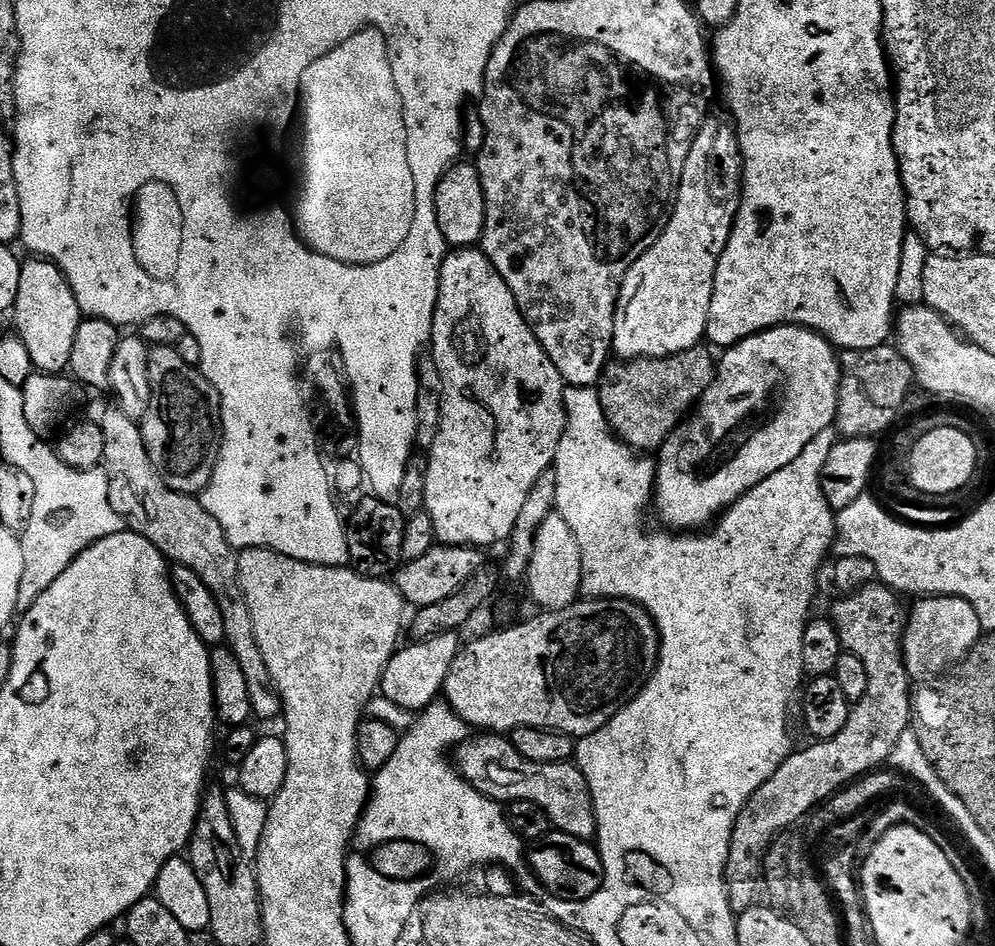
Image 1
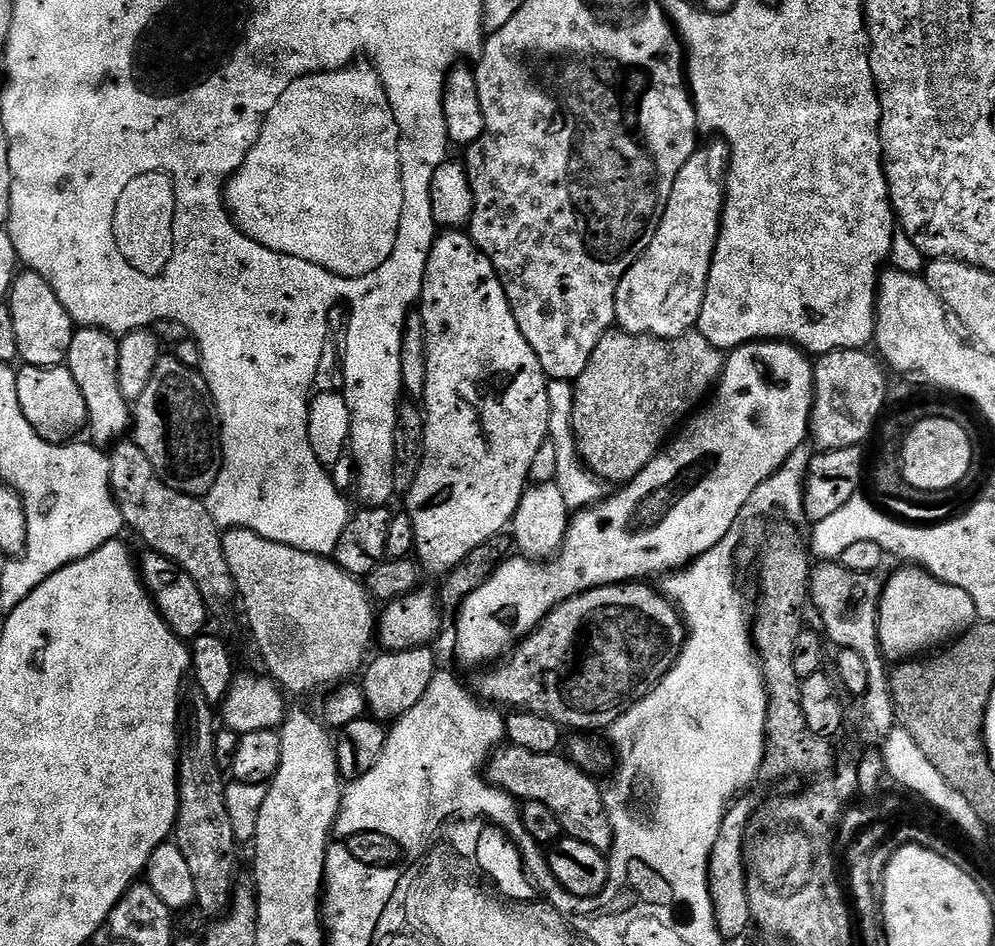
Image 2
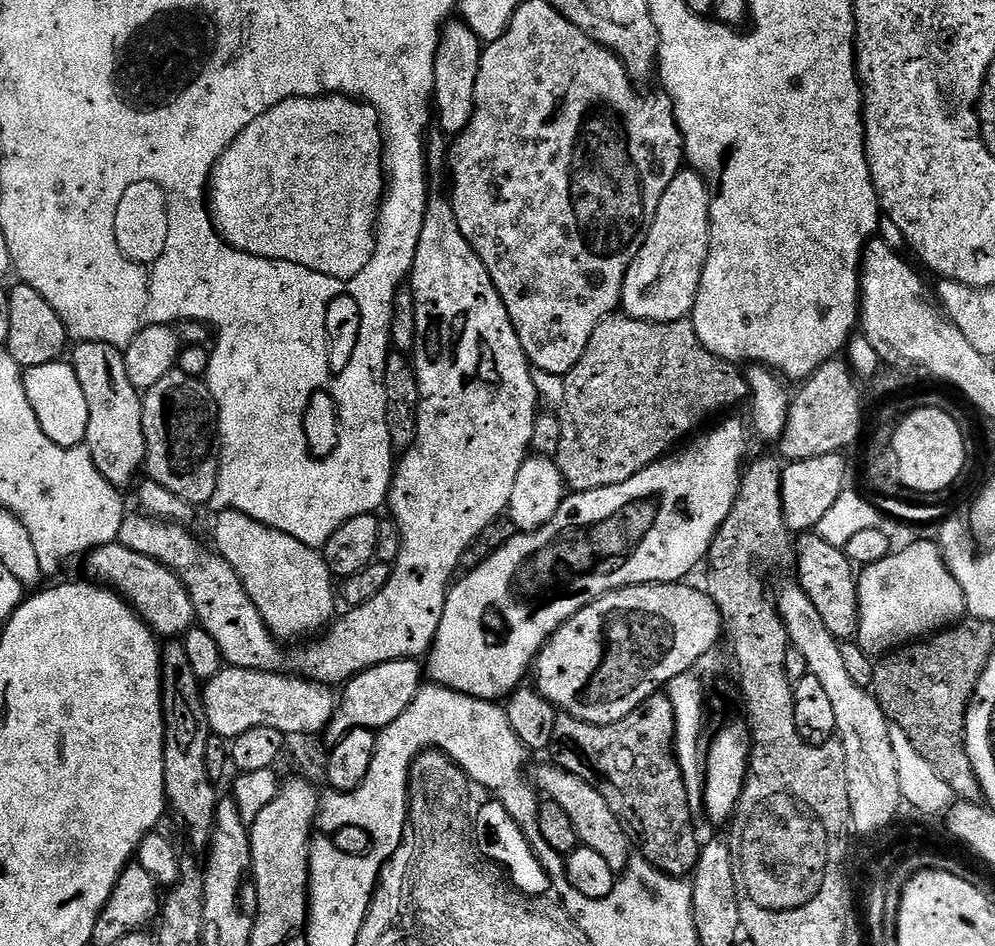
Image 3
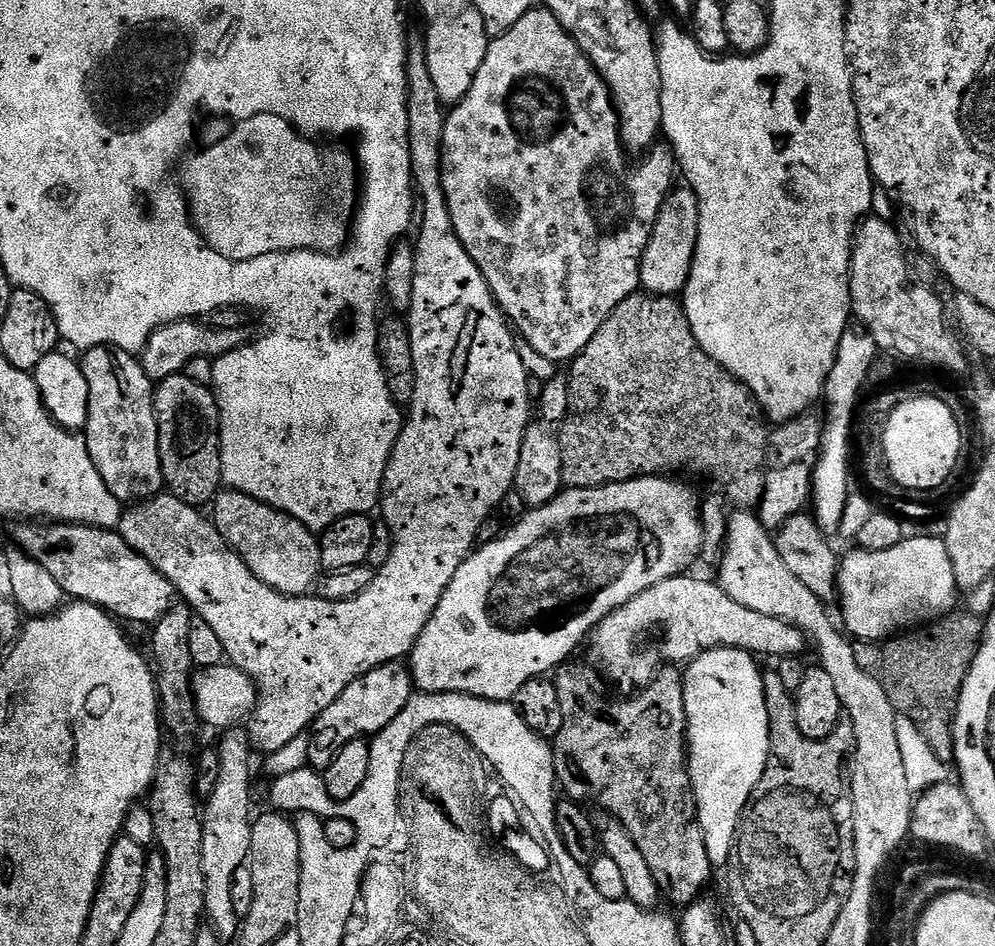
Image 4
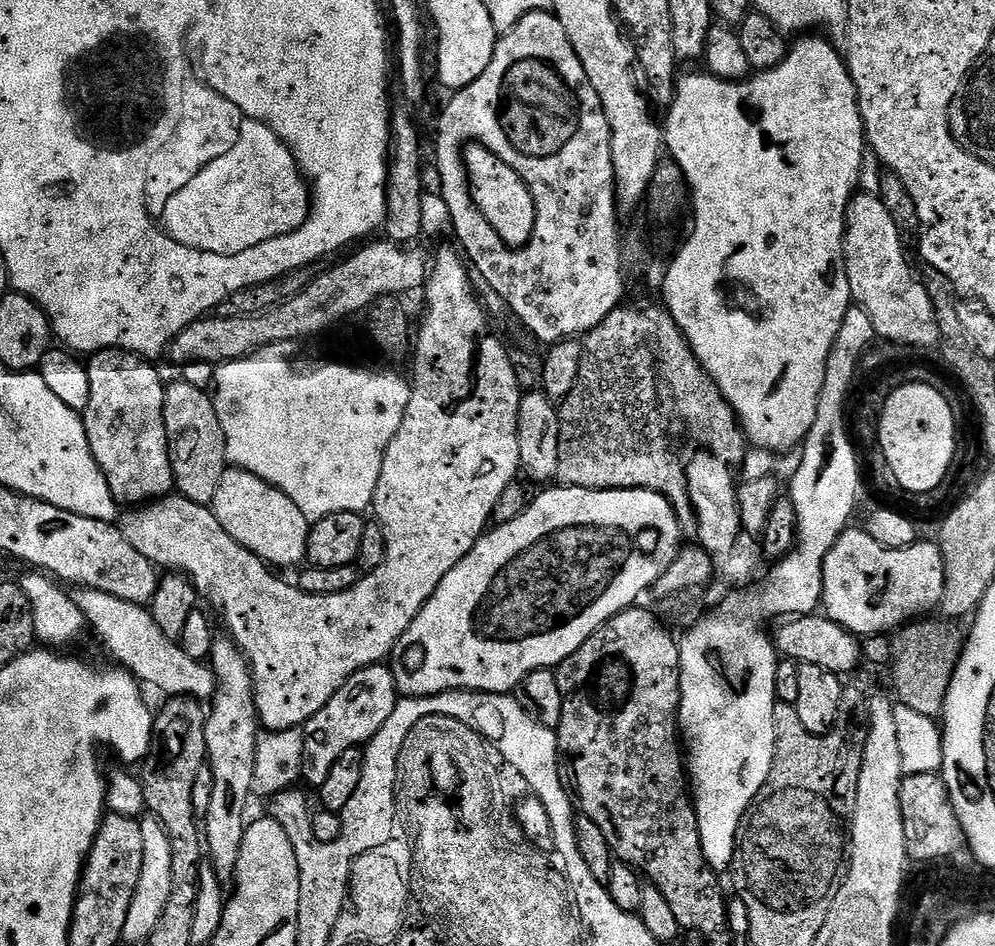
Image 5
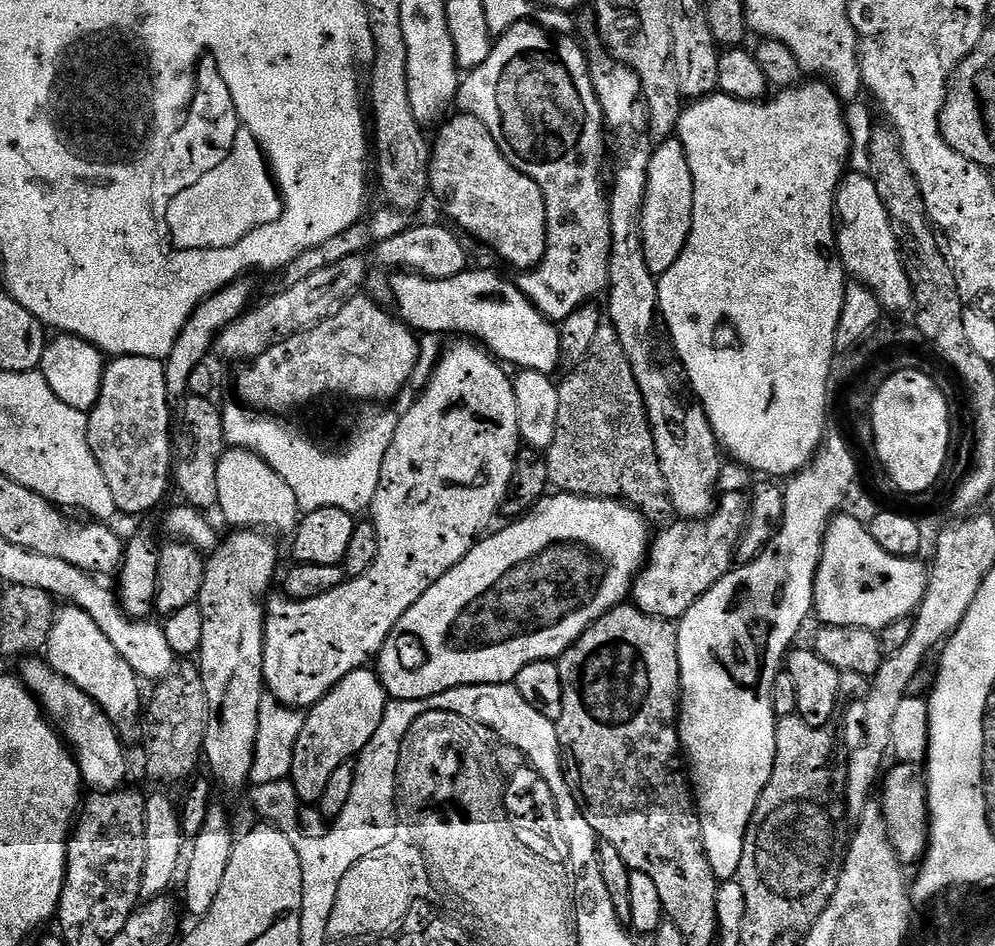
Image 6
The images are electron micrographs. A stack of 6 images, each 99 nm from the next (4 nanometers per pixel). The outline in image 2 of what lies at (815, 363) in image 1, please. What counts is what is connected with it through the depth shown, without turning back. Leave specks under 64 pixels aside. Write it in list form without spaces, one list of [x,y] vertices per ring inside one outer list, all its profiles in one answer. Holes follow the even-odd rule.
[[[753,342],[743,344],[742,347],[735,349],[724,361],[722,383],[715,389],[714,395],[711,397],[711,400],[713,400],[708,412],[701,411],[699,414],[693,415],[687,427],[667,447],[661,450],[634,479],[623,485],[623,488],[617,491],[620,493],[616,497],[612,500],[611,498],[605,499],[599,504],[593,504],[590,508],[577,511],[568,521],[563,546],[560,547],[560,551],[551,560],[547,563],[538,563],[535,560],[529,560],[526,556],[513,555],[511,558],[504,560],[484,585],[479,586],[469,597],[465,598],[454,616],[456,617],[456,652],[460,655],[461,662],[464,664],[484,664],[480,666],[493,665],[495,662],[503,660],[559,604],[564,604],[570,598],[581,596],[592,588],[605,588],[607,584],[644,582],[649,579],[647,576],[660,578],[665,574],[671,574],[679,569],[689,567],[693,560],[698,559],[710,550],[714,550],[714,546],[718,546],[718,542],[722,542],[727,536],[733,535],[735,528],[732,527],[735,526],[736,519],[742,514],[745,515],[750,498],[756,493],[758,486],[762,486],[762,482],[766,482],[773,476],[790,458],[790,454],[794,454],[794,450],[805,447],[812,426],[812,397],[815,394],[816,374],[813,361],[795,344],[791,342]]]

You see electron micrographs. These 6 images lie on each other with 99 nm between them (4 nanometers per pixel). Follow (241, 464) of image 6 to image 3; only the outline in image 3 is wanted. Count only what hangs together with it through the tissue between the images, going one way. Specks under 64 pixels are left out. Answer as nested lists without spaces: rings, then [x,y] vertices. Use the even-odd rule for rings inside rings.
[[[221,512],[215,518],[216,529],[212,532],[213,538],[216,539],[215,551],[219,552],[226,562],[230,562],[230,566],[234,566],[246,594],[250,594],[265,626],[277,641],[285,642],[284,640],[292,640],[295,636],[311,637],[331,625],[337,615],[338,588],[323,555],[317,549],[306,546],[298,542],[298,538],[292,538],[290,534],[271,528],[241,512]]]

